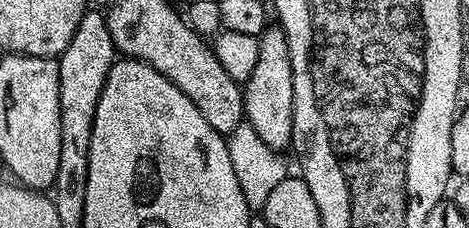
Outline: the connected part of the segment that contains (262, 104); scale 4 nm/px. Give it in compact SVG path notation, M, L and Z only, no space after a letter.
M268 26L258 39L260 58L243 88L243 111L246 123L257 130L261 142L274 152L282 153L283 148L292 147L293 138L293 62L289 42L278 26Z

